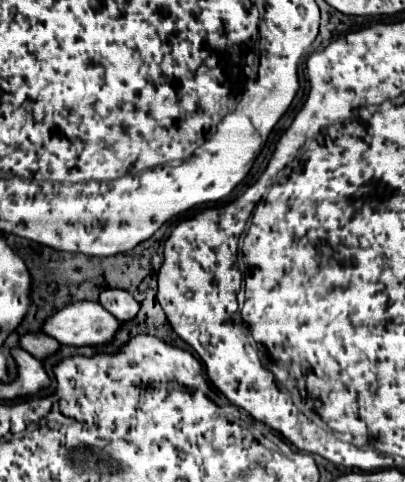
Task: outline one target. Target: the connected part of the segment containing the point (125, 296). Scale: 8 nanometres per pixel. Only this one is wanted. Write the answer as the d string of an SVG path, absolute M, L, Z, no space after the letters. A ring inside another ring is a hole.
M106 288L106 290L102 290L98 302L110 314L114 314L120 322L132 320L138 314L138 310L140 310L140 304L134 300L134 296L128 290L118 290L118 288Z

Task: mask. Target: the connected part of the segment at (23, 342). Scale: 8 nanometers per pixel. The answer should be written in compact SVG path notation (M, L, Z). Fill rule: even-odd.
M28 332L28 334L20 336L20 346L28 354L36 356L38 360L44 360L46 356L54 354L60 344L56 340L52 340L52 336L44 334L44 332Z

